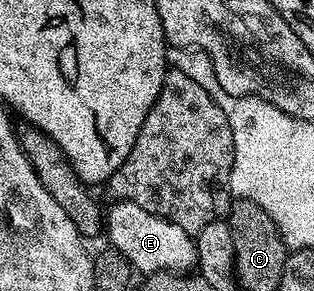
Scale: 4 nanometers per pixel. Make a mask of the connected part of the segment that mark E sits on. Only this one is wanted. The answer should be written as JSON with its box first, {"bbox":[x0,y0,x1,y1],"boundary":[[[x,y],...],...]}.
{"bbox":[104,200,197,274],"boundary":[[[119,200],[111,203],[111,208],[107,207],[104,212],[104,236],[107,236],[109,247],[116,249],[134,267],[135,273],[149,274],[151,272],[180,272],[189,273],[197,265],[197,250],[194,245],[195,237],[189,232],[185,232],[176,222],[168,222],[162,216],[152,214],[144,210],[144,206],[136,206],[127,200]]]}

